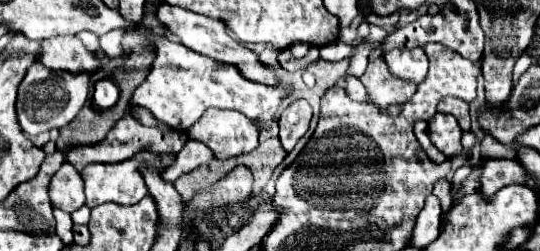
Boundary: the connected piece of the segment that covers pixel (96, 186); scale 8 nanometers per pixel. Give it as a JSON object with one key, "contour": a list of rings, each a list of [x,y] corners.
{"contour":[[[142,149],[134,157],[130,157],[126,161],[120,161],[120,163],[100,165],[100,167],[88,165],[82,171],[82,179],[84,179],[84,185],[86,185],[86,189],[84,189],[86,191],[86,205],[92,209],[92,207],[108,203],[108,201],[114,201],[114,203],[120,203],[120,205],[134,205],[134,203],[138,203],[146,195],[144,193],[146,191],[146,183],[144,183],[140,165],[156,165],[158,169],[162,165],[162,169],[166,169],[168,165],[172,165],[174,159],[176,159],[176,153],[156,153],[156,151]]]}

